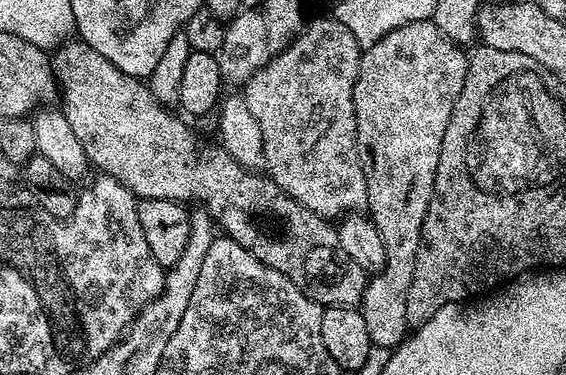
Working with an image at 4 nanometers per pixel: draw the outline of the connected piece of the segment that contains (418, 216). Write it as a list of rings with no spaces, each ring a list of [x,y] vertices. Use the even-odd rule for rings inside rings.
[[[429,19],[427,21],[415,21],[414,23],[406,23],[406,27],[398,27],[394,31],[390,31],[390,35],[386,35],[382,39],[378,39],[378,43],[367,46],[360,55],[360,70],[358,71],[358,79],[354,83],[354,111],[356,112],[356,146],[358,147],[358,155],[362,163],[362,171],[366,175],[366,195],[368,196],[367,216],[378,229],[381,235],[382,246],[385,248],[385,265],[381,267],[379,272],[373,272],[368,279],[368,286],[362,295],[359,303],[360,314],[362,319],[366,319],[366,331],[370,331],[370,339],[373,346],[378,349],[387,349],[389,351],[401,345],[404,338],[409,336],[410,327],[406,323],[406,295],[410,295],[410,283],[414,279],[414,267],[416,266],[416,256],[420,250],[419,242],[422,235],[422,223],[428,214],[428,205],[432,201],[432,188],[434,187],[434,179],[438,171],[438,159],[440,158],[440,144],[446,135],[446,123],[450,123],[450,115],[454,111],[454,103],[458,99],[458,95],[462,91],[462,83],[466,83],[466,71],[470,60],[469,54],[465,52],[461,46],[457,45],[452,49],[454,42],[448,39],[448,36],[437,27],[434,22]]]

